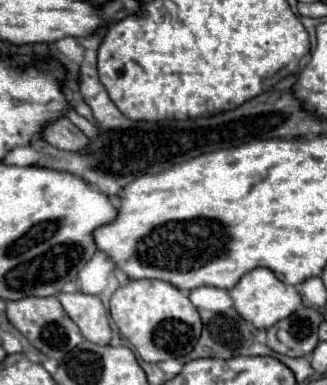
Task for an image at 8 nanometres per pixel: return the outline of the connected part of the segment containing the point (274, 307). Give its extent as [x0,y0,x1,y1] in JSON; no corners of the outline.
[229,267,301,329]

